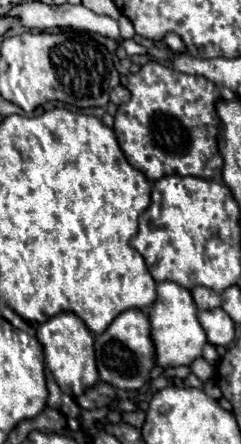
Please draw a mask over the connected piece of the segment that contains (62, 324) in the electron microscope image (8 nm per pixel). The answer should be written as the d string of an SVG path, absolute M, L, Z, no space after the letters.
M66 311L50 317L44 325L40 325L36 337L44 349L46 365L64 393L78 397L86 391L86 387L92 387L98 381L94 359L94 335L78 315Z

